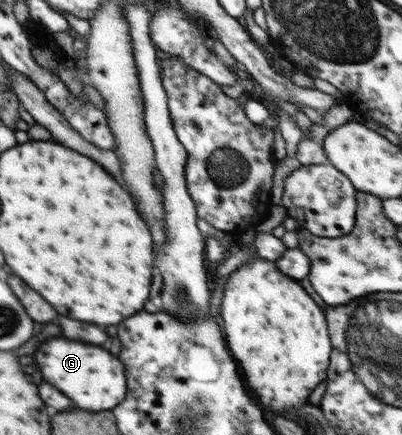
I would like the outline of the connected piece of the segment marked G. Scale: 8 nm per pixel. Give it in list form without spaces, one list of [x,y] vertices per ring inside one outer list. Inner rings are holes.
[[[49,339],[37,349],[35,359],[41,363],[43,377],[47,377],[81,409],[112,410],[125,397],[127,378],[124,365],[101,347],[67,339]]]

